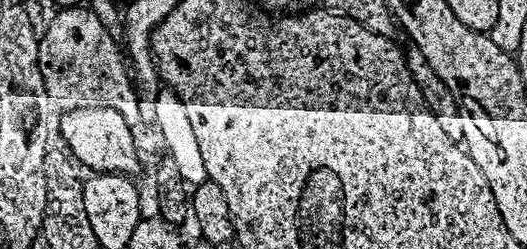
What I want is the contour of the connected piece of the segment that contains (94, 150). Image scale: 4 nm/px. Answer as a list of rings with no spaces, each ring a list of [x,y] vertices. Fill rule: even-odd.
[[[77,106],[63,112],[65,114],[58,118],[60,134],[65,142],[63,145],[81,167],[89,166],[92,172],[135,175],[140,166],[136,138],[132,135],[133,127],[119,112],[109,106]]]

